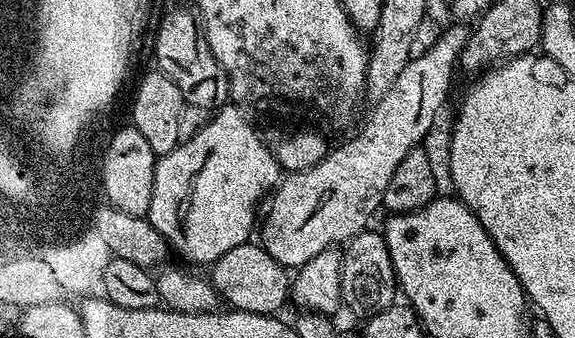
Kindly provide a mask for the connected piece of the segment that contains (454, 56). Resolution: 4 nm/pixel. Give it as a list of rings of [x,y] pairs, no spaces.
[[[452,24],[449,28],[441,29],[440,39],[436,41],[430,48],[430,52],[426,52],[422,56],[417,58],[409,58],[406,68],[402,68],[402,73],[398,76],[397,80],[394,80],[394,84],[381,96],[380,99],[375,101],[375,106],[361,128],[360,132],[352,139],[342,143],[340,146],[334,147],[325,155],[325,157],[318,162],[318,164],[302,171],[287,173],[277,185],[275,192],[271,195],[270,210],[268,216],[262,226],[262,239],[260,244],[264,247],[264,250],[270,253],[270,256],[274,257],[274,260],[278,260],[279,263],[283,264],[286,268],[299,269],[304,266],[305,262],[313,259],[314,256],[318,255],[319,252],[333,249],[338,245],[347,243],[347,241],[353,238],[356,234],[360,234],[363,229],[369,225],[369,218],[376,210],[383,205],[383,196],[386,190],[386,185],[389,184],[390,178],[394,176],[394,171],[402,162],[402,156],[406,156],[406,152],[417,149],[423,143],[426,132],[430,132],[430,128],[437,125],[438,119],[436,118],[440,114],[440,109],[444,106],[444,101],[448,98],[448,89],[452,86],[452,73],[457,73],[458,63],[460,61],[460,53],[464,51],[464,45],[468,43],[468,36],[470,33],[469,27],[464,24]]]

